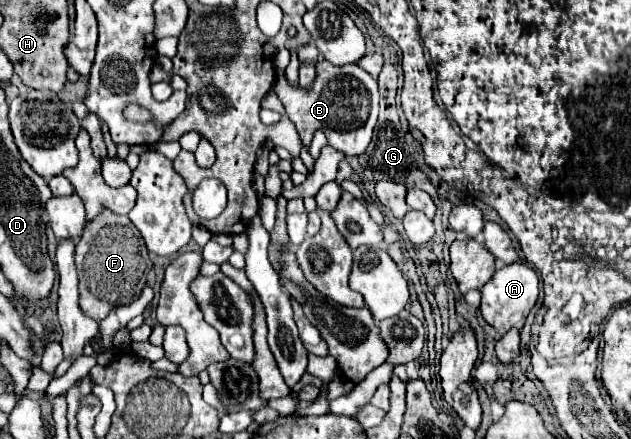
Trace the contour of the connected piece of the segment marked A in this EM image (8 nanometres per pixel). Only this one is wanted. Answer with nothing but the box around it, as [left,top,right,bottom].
[480,261,538,333]

